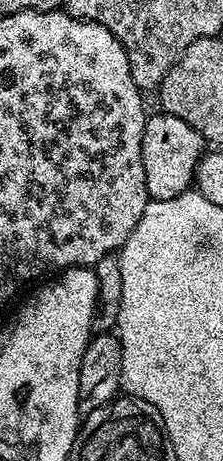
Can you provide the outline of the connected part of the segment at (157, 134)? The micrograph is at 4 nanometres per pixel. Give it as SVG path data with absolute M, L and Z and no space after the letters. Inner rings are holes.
M164 111L146 116L143 127L143 175L152 200L175 199L175 195L190 192L197 176L197 165L207 152L207 142L183 119Z

